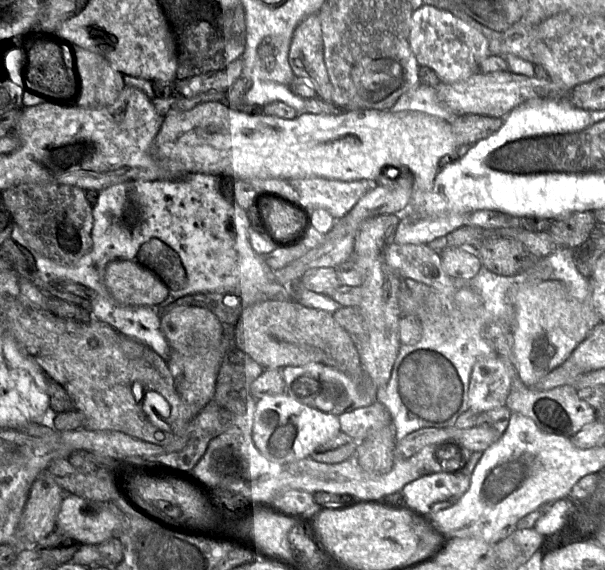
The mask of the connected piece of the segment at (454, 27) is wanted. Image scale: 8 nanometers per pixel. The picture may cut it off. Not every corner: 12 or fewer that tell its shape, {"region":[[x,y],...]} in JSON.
{"region":[[426,3],[410,46],[443,83],[478,73],[480,30]]}

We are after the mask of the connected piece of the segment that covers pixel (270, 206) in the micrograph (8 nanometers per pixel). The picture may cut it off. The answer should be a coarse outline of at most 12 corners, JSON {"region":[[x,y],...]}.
{"region":[[256,199],[261,227],[273,241],[297,234],[303,214],[281,200]]}

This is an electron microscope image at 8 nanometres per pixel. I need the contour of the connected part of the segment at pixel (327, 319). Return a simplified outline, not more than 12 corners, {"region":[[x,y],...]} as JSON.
{"region":[[293,299],[246,307],[234,347],[264,369],[321,363],[359,376],[333,314]]}

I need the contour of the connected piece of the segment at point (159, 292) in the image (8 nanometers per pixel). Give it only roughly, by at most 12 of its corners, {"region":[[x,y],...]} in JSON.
{"region":[[136,260],[104,272],[112,297],[126,306],[158,306],[169,288]]}

